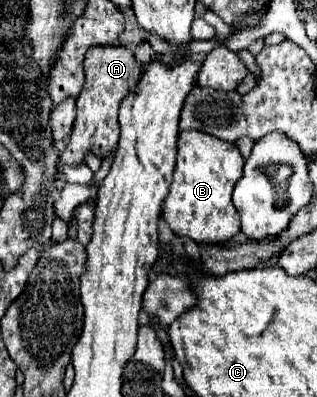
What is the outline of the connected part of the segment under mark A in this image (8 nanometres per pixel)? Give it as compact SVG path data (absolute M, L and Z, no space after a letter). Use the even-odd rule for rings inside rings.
M119 44L93 46L93 50L89 50L89 54L85 56L85 86L81 88L81 94L77 98L75 126L73 126L69 144L61 154L61 162L79 164L83 162L87 152L93 152L95 156L103 158L117 148L117 142L119 142L117 110L125 94L129 94L129 90L137 86L137 78L141 78L143 68L145 66L125 46L119 46Z

